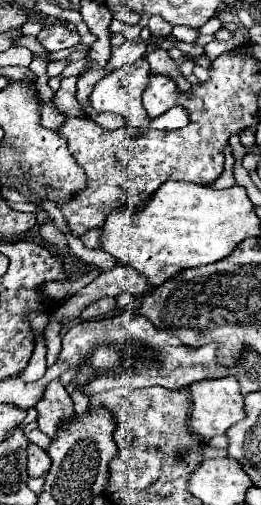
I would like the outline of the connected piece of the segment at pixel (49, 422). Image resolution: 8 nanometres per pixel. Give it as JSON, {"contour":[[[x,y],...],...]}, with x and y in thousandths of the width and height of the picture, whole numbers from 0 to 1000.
{"contour":[[[199,752],[184,760],[153,800],[138,800],[138,816],[146,816],[146,848],[192,867],[215,859],[230,836],[284,828],[276,788],[230,752]]]}

